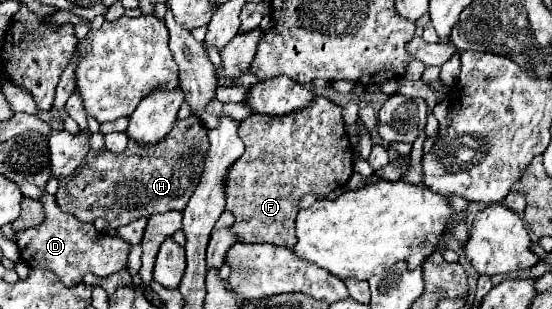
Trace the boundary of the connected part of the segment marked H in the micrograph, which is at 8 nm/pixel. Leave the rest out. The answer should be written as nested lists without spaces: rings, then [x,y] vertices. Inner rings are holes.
[[[189,116],[177,120],[165,140],[153,148],[129,142],[123,154],[103,150],[91,156],[77,174],[57,190],[57,204],[61,210],[81,218],[83,222],[105,218],[111,228],[121,228],[137,218],[147,218],[149,214],[185,210],[203,172],[209,150],[207,132],[209,130],[195,116]]]

